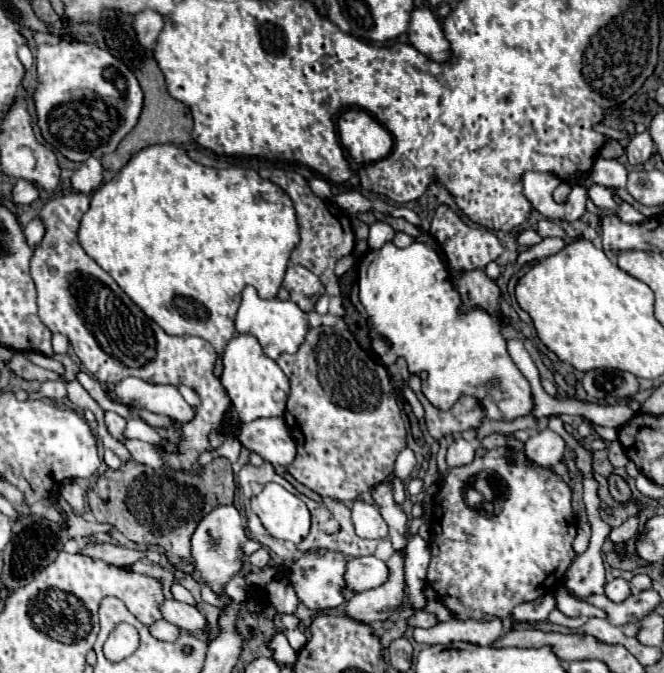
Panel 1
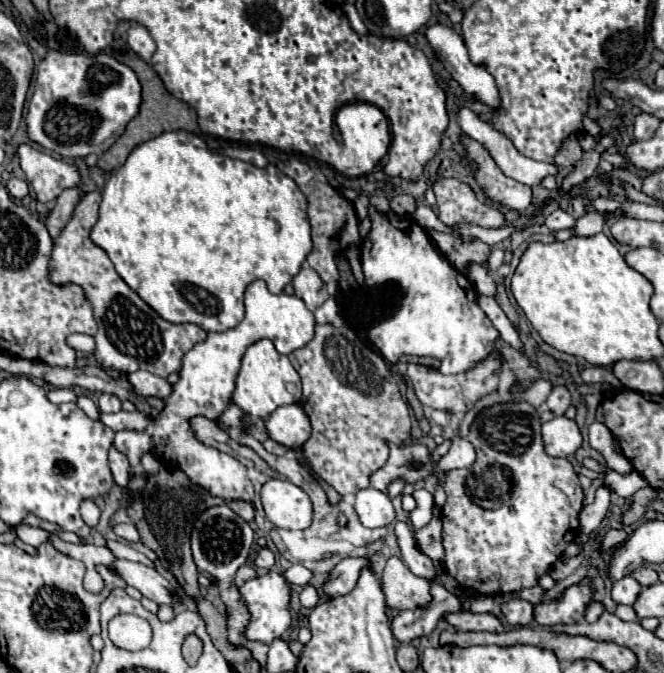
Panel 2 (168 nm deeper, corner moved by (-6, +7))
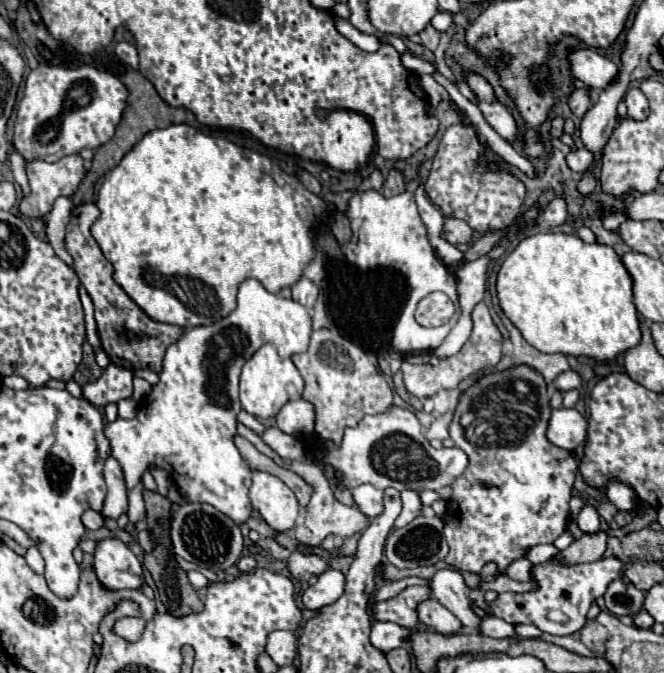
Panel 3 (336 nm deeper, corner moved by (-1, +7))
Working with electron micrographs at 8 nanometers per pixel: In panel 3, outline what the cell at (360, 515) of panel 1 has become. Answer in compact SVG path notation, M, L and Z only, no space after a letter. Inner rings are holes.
M360 485L360 487L354 487L352 489L352 495L354 495L354 501L356 505L360 507L360 511L366 515L366 517L378 517L384 509L382 505L382 491L372 487L372 485Z

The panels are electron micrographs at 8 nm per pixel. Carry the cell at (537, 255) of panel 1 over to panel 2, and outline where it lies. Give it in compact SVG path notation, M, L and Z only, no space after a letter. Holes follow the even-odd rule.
M591 211L587 215L583 215L581 219L577 219L575 227L573 227L573 233L575 237L591 237L591 235L597 235L605 221L611 217L611 213L597 213L597 211Z

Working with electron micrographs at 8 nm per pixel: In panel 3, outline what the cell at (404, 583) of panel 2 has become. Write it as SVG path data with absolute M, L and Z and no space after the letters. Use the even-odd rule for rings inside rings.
M428 599L418 605L418 617L424 625L434 629L436 633L462 633L462 623L436 599Z

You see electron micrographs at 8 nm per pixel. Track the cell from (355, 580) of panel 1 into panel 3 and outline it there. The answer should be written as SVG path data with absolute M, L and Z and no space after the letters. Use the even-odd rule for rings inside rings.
M328 569L318 577L316 585L310 585L302 593L302 603L310 611L318 611L326 605L332 605L344 593L344 575L336 569Z

